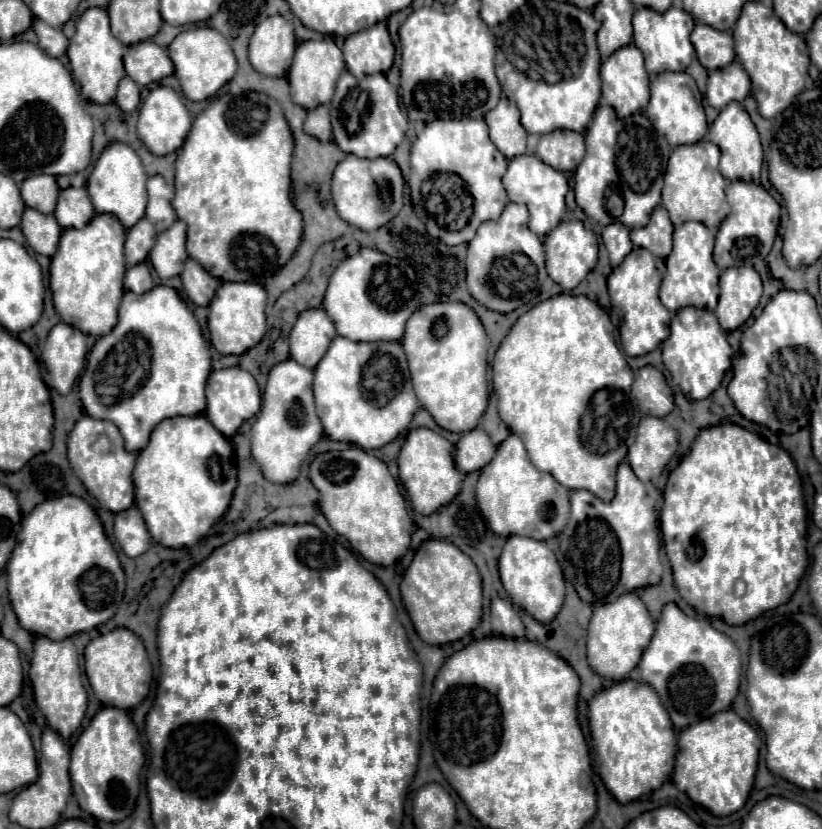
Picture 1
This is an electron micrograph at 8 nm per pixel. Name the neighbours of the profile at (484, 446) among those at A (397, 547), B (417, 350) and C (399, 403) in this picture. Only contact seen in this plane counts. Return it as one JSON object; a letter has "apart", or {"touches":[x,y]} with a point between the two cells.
{"A":"apart","B":{"touches":[469,430]},"C":"apart"}

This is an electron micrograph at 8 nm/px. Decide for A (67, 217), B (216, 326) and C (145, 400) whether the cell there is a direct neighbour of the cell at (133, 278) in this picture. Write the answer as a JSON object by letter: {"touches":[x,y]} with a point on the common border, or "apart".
{"A":"apart","B":"apart","C":{"touches":[138,293]}}

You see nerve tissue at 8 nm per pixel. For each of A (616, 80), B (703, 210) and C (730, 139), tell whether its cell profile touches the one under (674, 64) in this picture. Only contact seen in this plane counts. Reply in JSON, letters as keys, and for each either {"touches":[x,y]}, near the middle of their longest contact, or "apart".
{"A":{"touches":[642,56]},"B":"apart","C":"apart"}

